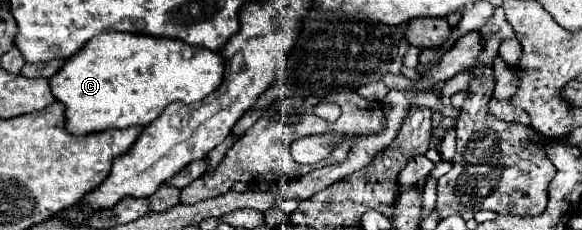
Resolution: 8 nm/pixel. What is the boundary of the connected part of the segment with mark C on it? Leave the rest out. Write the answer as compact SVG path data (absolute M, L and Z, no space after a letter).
M103 32L91 38L79 54L71 56L65 66L49 78L53 96L65 104L67 122L71 134L91 134L111 128L129 128L129 126L147 126L175 100L183 104L193 104L215 90L219 90L225 72L225 58L209 48L191 46L177 38L147 36L133 32Z

